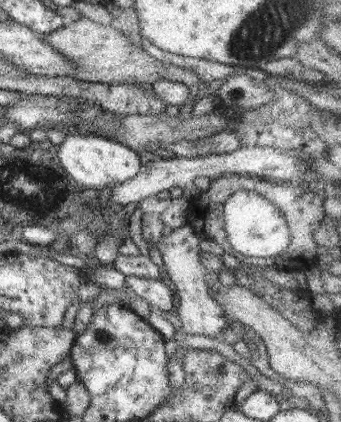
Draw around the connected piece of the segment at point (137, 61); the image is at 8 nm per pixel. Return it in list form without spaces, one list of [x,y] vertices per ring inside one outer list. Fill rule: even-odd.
[[[84,16],[72,25],[62,27],[45,35],[44,40],[56,51],[61,52],[75,66],[73,78],[98,84],[144,84],[158,80],[171,80],[185,84],[190,90],[189,100],[198,92],[201,80],[190,70],[152,58],[140,46],[131,45],[121,30],[113,25],[104,26]]]

